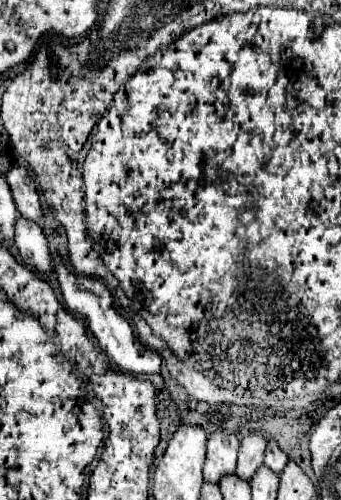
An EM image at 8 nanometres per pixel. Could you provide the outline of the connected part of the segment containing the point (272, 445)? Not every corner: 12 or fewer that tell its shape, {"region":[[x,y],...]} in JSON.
{"region":[[268,441],[266,459],[272,471],[280,473],[286,465],[286,453],[276,441]]}

